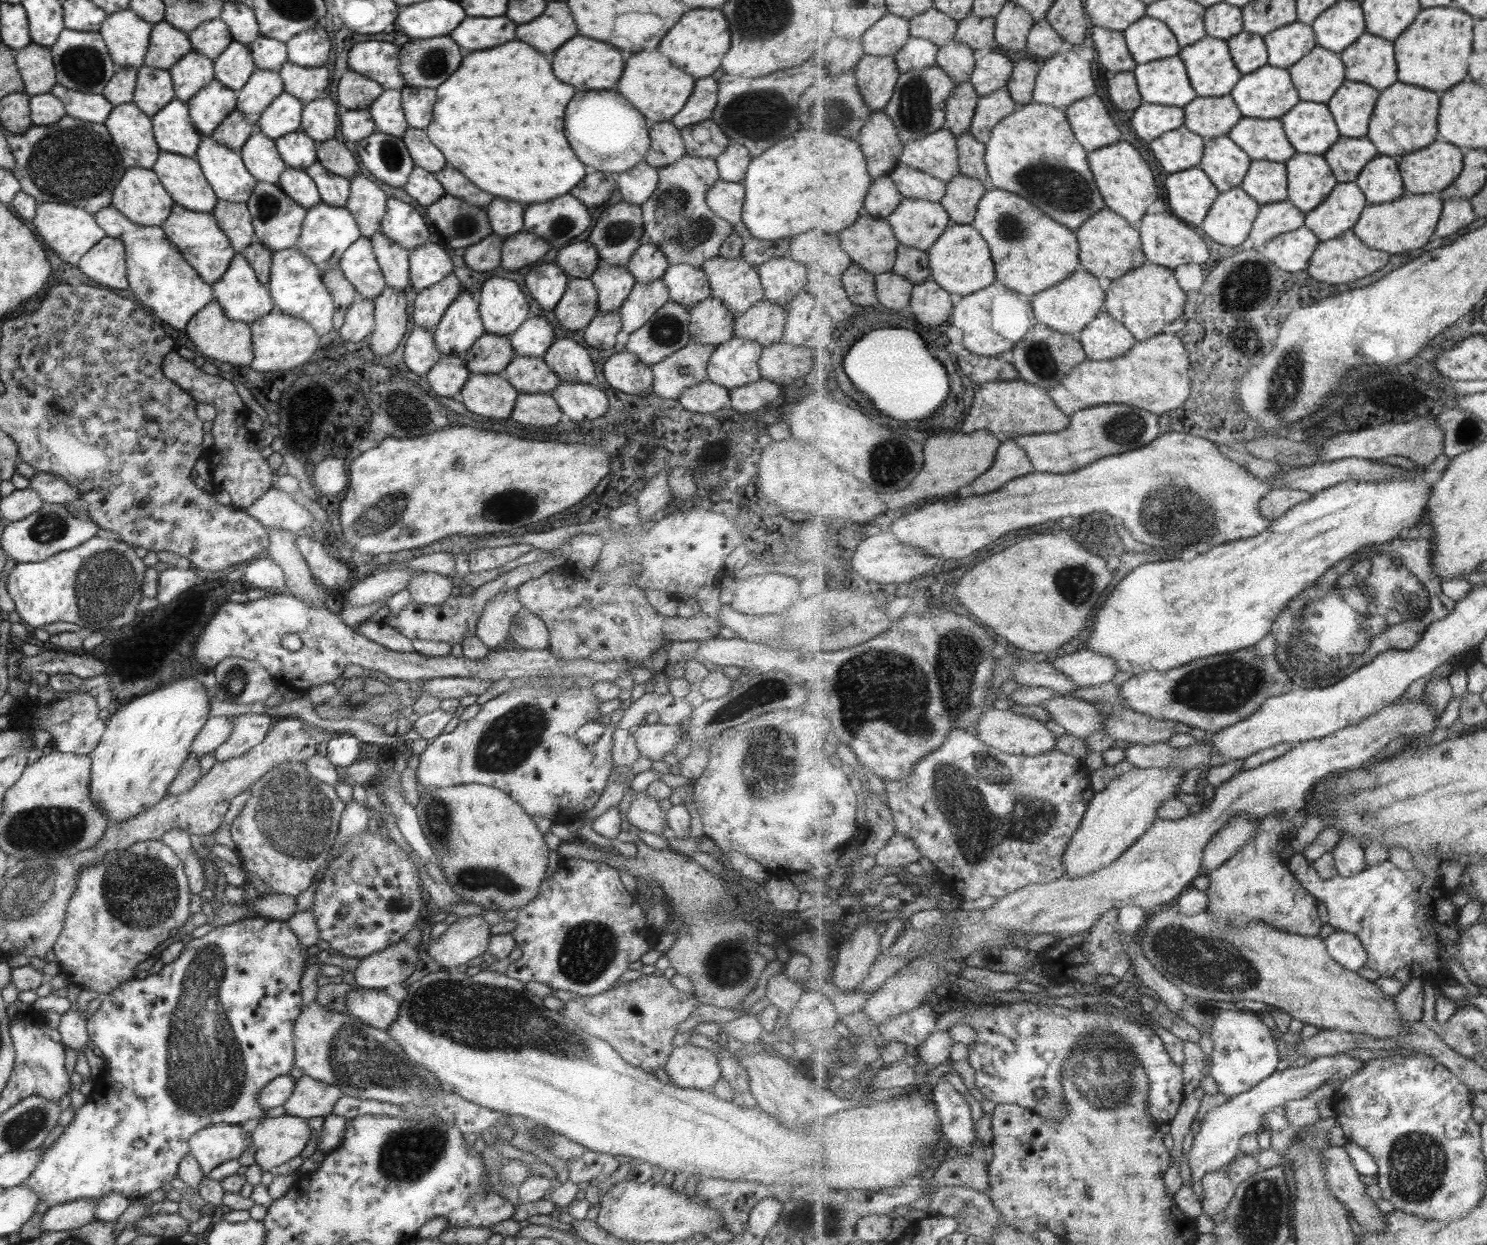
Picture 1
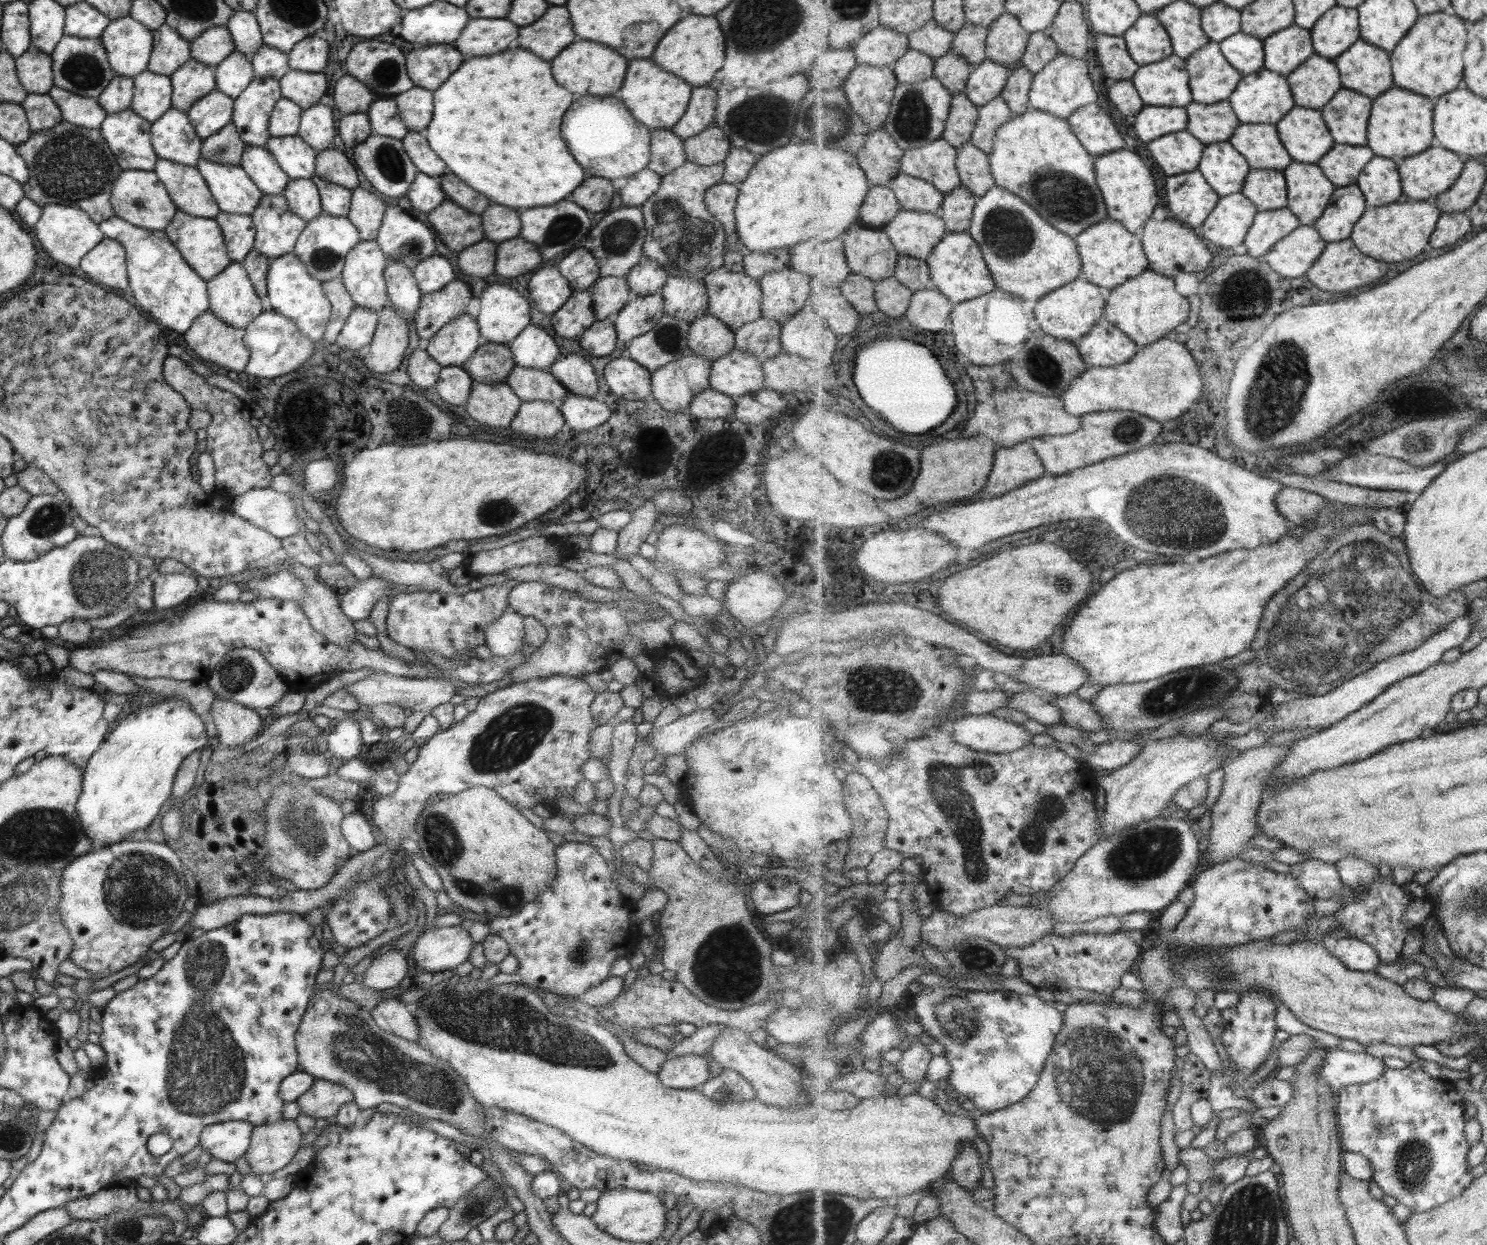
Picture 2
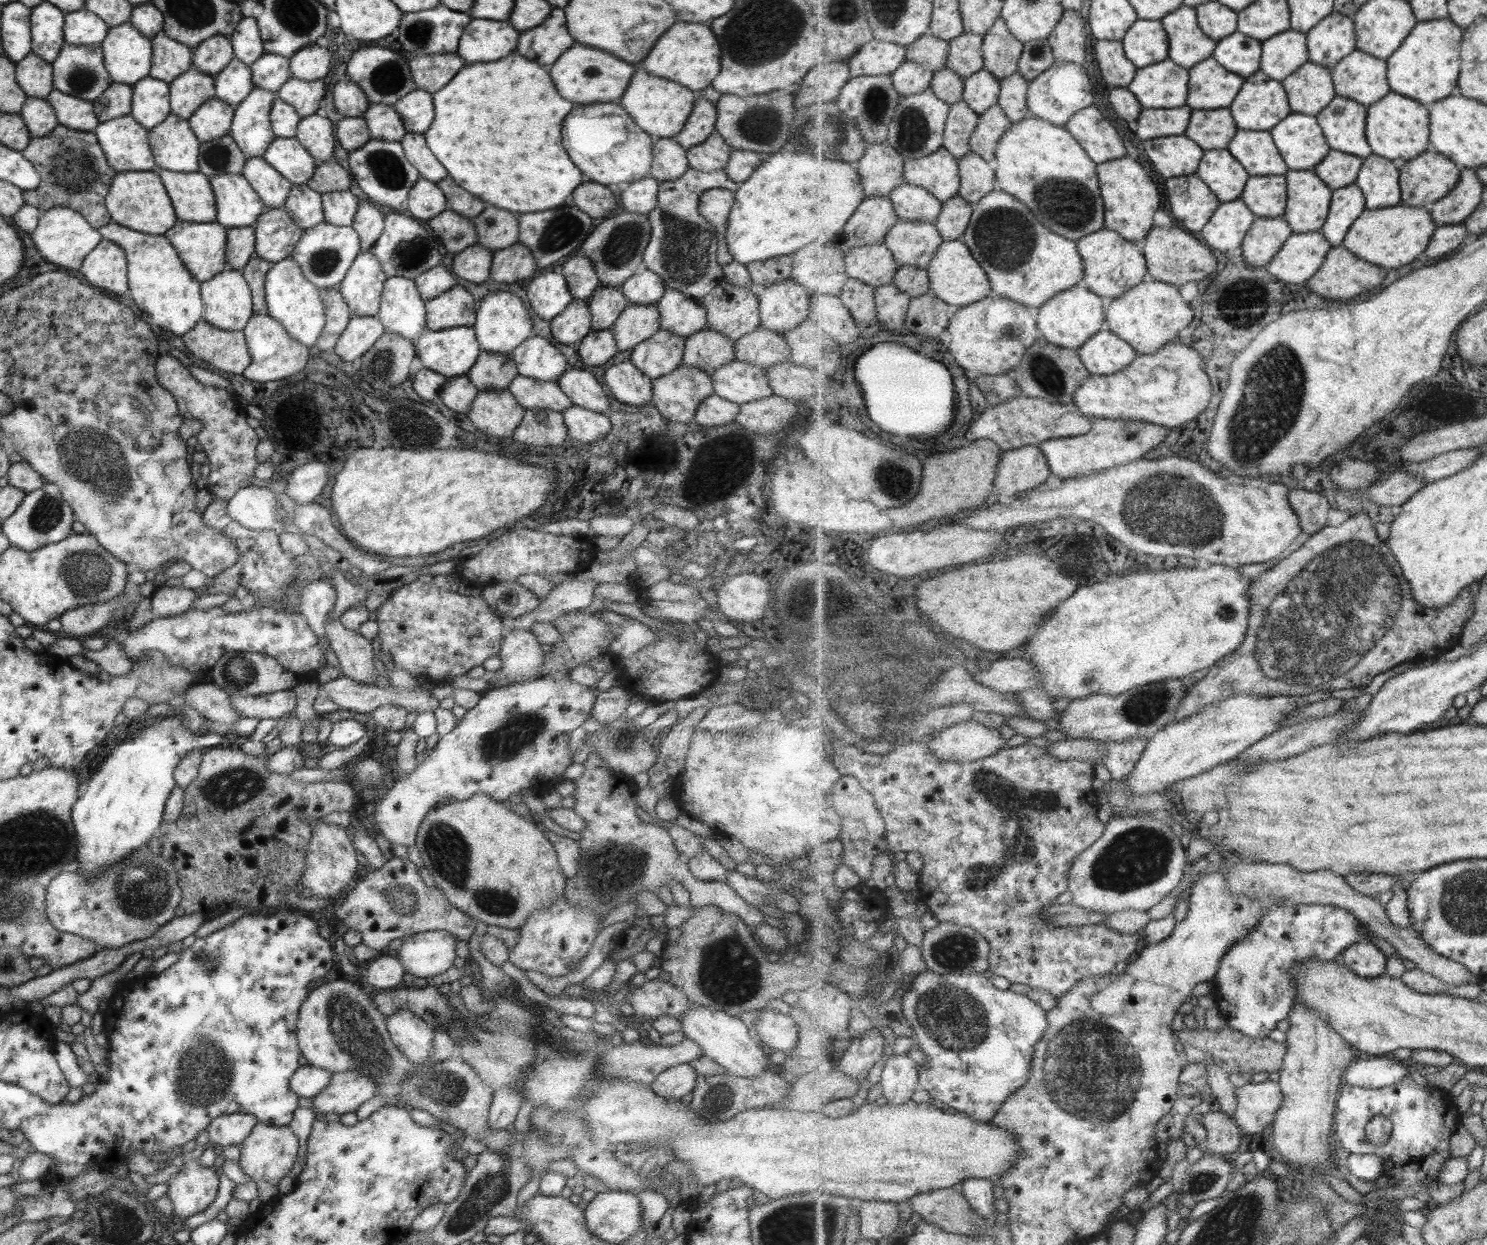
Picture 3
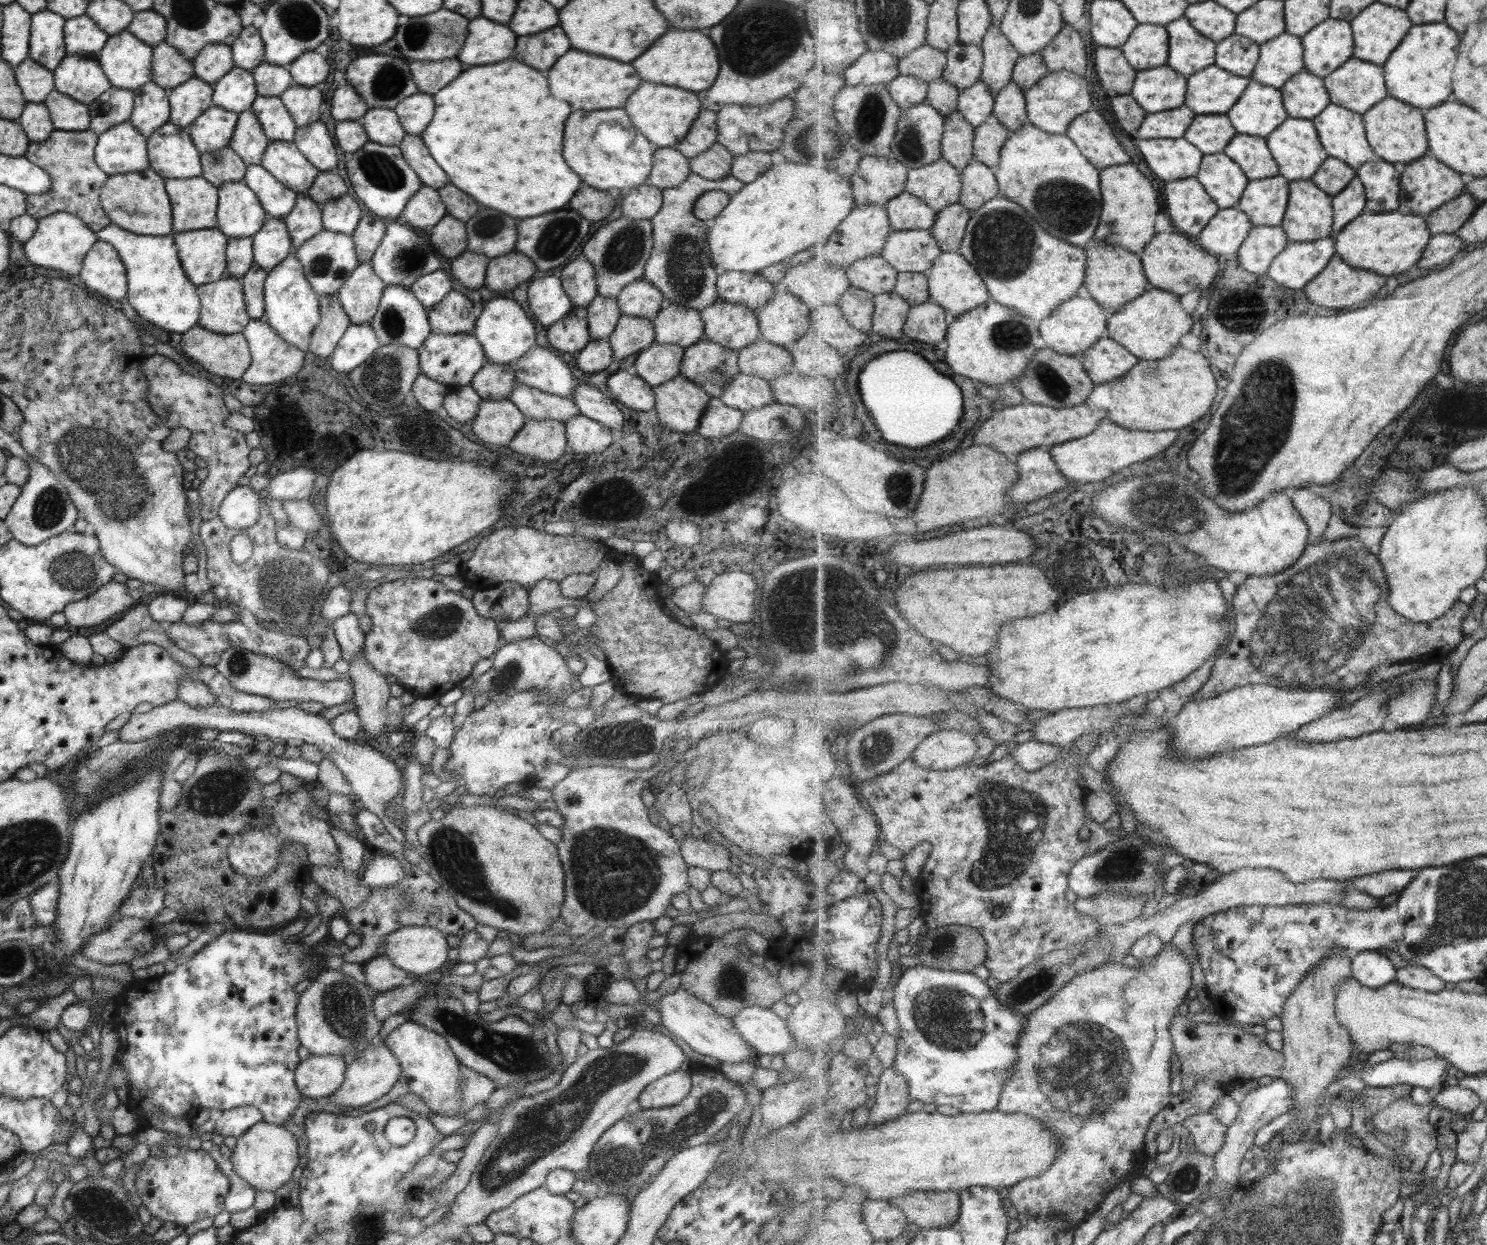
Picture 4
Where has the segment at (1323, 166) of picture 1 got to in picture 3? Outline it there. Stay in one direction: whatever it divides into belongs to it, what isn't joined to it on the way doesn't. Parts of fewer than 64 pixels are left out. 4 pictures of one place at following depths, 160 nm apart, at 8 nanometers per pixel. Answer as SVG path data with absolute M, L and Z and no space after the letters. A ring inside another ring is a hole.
M1290 170L1288 177L1288 206L1284 217L1294 233L1320 232L1328 219L1334 190L1314 170Z

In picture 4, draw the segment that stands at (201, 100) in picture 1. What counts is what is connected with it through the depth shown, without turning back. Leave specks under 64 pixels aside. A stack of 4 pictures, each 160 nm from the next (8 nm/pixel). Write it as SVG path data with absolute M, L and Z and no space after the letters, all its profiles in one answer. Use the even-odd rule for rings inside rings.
M211 105L187 128L193 146L199 154L228 146L238 119L238 113Z

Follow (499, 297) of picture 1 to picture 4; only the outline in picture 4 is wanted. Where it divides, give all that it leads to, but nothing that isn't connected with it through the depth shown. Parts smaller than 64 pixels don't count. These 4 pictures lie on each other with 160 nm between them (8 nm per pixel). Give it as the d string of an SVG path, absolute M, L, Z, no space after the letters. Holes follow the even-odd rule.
M495 298L485 304L476 318L471 334L481 345L484 356L493 364L512 364L536 345L535 330L533 330L533 324L527 317L525 309L519 303L505 300L505 298Z

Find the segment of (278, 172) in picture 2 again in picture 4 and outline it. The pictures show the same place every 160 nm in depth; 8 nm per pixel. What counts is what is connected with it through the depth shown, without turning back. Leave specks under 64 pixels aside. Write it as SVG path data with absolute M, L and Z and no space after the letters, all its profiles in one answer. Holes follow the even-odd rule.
M259 164L246 167L243 183L253 191L267 216L283 221L291 212L298 194L277 182Z

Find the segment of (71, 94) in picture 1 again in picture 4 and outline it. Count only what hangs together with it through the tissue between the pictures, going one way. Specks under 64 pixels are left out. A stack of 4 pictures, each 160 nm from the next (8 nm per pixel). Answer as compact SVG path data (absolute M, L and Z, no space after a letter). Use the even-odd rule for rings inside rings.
M53 90L42 102L49 111L49 116L55 130L59 131L84 131L90 123L88 108L86 105L72 100L66 95L60 94Z

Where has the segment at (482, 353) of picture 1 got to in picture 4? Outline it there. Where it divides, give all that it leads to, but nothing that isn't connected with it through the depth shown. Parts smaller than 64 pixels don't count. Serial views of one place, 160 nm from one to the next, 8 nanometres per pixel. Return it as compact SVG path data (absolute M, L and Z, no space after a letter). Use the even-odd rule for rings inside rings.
M484 363L475 373L470 387L481 400L501 400L508 398L516 385L511 364Z

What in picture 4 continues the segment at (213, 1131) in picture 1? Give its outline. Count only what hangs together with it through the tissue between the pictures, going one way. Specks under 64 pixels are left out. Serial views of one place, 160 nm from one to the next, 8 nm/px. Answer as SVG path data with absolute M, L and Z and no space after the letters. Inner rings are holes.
M245 1105L244 1107L235 1107L229 1110L222 1111L221 1117L215 1120L213 1131L221 1136L234 1136L237 1138L241 1136L253 1124L262 1121L262 1114L255 1107Z

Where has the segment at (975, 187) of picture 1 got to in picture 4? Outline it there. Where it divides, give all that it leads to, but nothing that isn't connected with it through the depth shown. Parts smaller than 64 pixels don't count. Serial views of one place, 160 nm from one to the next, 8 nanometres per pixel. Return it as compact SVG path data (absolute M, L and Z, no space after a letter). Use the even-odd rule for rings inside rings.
M960 202L949 205L947 208L938 212L936 223L932 226L933 236L936 237L940 244L942 252L958 252L964 241L967 232L969 221L972 218L972 212L965 205Z

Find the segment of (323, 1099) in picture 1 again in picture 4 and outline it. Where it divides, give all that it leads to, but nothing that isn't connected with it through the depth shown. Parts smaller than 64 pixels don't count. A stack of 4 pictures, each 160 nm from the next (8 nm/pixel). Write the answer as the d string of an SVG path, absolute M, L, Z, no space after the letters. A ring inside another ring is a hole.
M383 1042L379 1046L368 1048L361 1056L348 1062L345 1070L341 1086L329 1097L333 1104L349 1106L349 1108L360 1107L381 1098L383 1094L387 1094L391 1090L391 1086L397 1082L400 1076L397 1060L385 1048Z

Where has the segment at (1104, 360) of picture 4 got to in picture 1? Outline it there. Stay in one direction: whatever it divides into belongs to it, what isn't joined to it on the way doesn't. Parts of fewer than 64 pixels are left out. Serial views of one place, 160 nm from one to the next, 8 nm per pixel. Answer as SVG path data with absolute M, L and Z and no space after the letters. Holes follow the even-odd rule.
M1103 310L1078 337L1091 360L1113 360L1127 354L1138 340L1120 320Z

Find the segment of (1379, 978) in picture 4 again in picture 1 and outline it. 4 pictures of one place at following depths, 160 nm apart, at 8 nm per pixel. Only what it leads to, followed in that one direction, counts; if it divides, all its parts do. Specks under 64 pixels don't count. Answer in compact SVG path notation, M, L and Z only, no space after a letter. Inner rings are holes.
M1333 930L1325 940L1328 954L1348 970L1359 972L1367 966L1367 950L1351 932Z

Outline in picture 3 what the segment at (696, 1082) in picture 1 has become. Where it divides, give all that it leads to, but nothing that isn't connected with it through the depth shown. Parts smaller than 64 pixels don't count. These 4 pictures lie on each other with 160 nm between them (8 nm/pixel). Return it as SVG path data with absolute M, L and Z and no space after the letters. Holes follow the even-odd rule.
M679 1064L657 1075L650 1084L651 1090L661 1098L673 1100L692 1092L697 1074L688 1064Z

